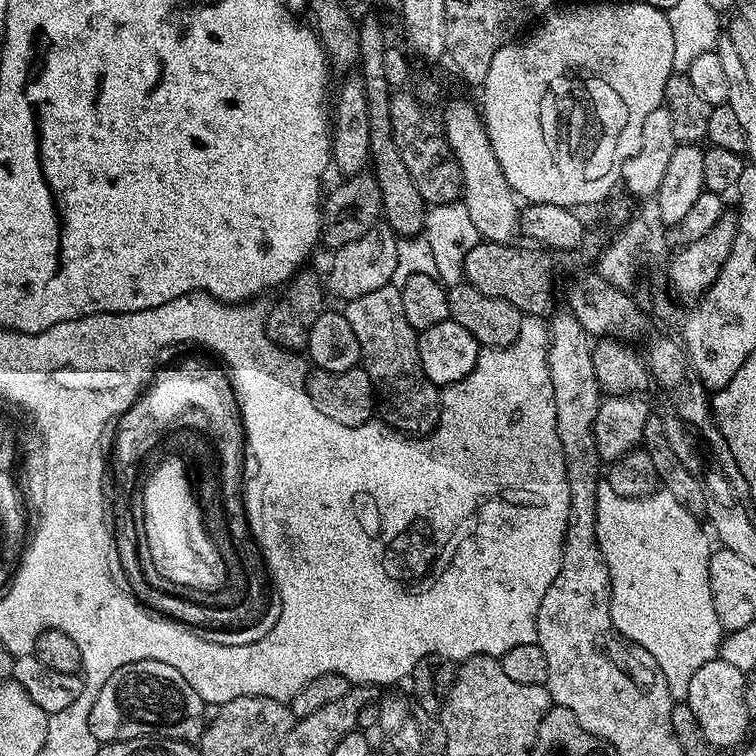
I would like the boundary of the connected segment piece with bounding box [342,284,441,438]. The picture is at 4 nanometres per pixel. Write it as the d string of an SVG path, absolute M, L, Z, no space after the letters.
M393 284L382 286L378 290L370 290L370 294L362 294L362 298L347 301L342 308L346 322L354 329L360 347L362 367L367 372L375 395L378 397L378 416L383 423L403 432L405 436L422 437L429 435L440 423L441 389L430 378L426 378L426 370L422 370L422 362L418 358L418 332L406 322L406 310L402 310L402 294Z

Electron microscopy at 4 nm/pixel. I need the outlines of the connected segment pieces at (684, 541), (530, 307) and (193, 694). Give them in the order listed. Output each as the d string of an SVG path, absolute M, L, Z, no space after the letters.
M606 482L596 490L596 542L610 574L612 625L625 640L646 650L658 662L676 702L687 697L690 678L694 678L698 666L717 659L722 639L722 629L712 615L708 566L703 555L696 556L696 520L674 494L663 490L653 490L646 496L619 496Z
M480 242L466 254L463 279L478 290L482 290L482 294L486 294L490 298L502 298L506 302L510 302L510 306L517 308L524 316L547 317L553 311L552 260L548 256L543 256L543 254L548 254L540 252L519 252L512 244Z
M143 660L122 666L98 690L98 698L88 715L88 729L100 744L158 736L173 740L199 741L206 727L206 701L200 693L166 662Z

